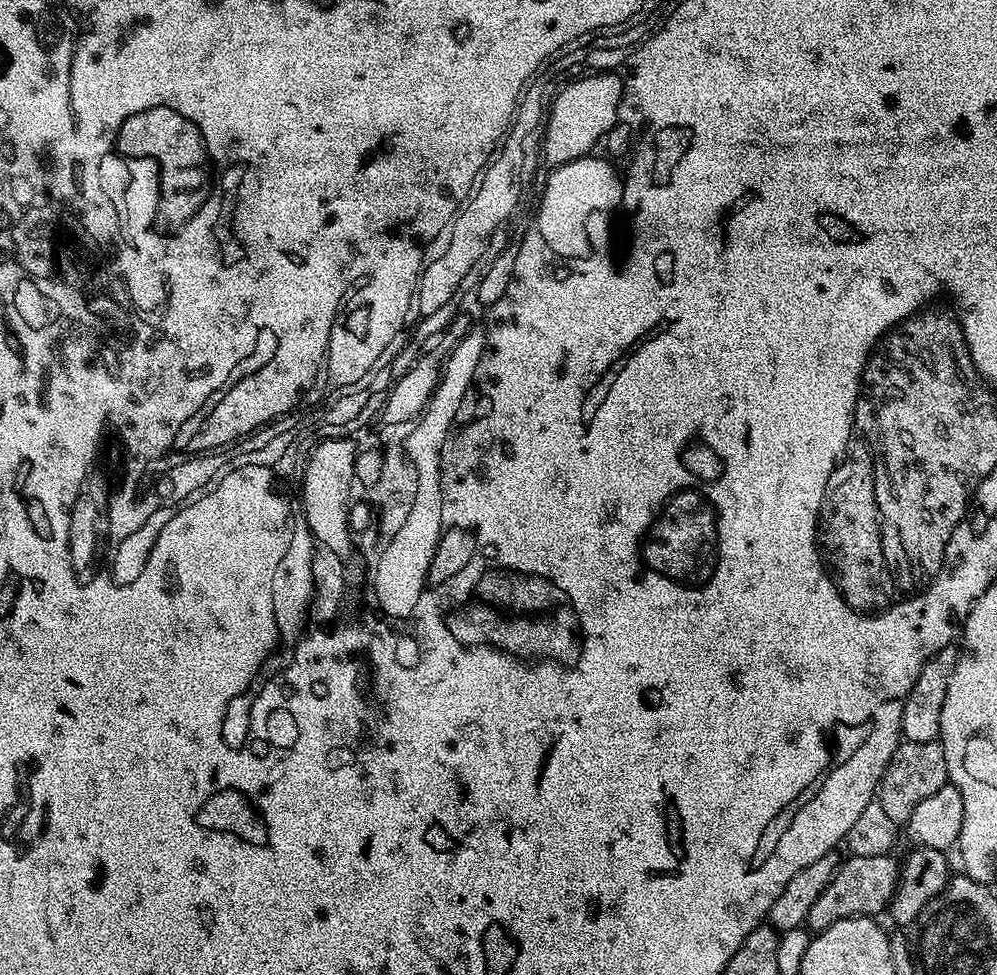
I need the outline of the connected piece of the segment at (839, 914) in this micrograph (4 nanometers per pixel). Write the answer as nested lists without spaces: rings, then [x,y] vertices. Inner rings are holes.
[[[849,855],[848,861],[837,867],[834,878],[814,898],[808,911],[807,927],[813,933],[825,932],[834,922],[842,922],[851,916],[879,917],[879,912],[889,907],[892,895],[896,892],[896,884],[900,880],[900,864],[895,855],[880,857],[860,857]]]

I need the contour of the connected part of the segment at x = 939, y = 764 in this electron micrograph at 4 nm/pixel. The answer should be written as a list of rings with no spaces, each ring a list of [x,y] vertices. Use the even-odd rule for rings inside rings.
[[[939,739],[930,742],[910,742],[904,740],[896,747],[890,762],[886,766],[884,776],[880,779],[878,799],[886,810],[887,817],[892,818],[896,825],[907,825],[910,814],[930,794],[942,790],[942,786],[948,783],[948,771],[946,770],[946,754]]]

